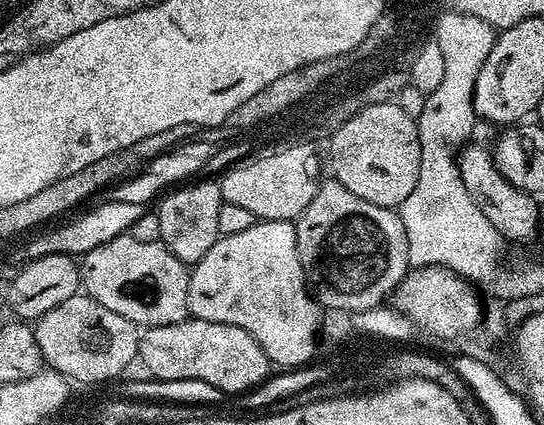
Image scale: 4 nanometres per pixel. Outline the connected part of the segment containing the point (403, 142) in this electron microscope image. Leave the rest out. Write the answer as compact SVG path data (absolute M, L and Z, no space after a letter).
M396 102L371 104L355 113L332 132L329 159L333 162L332 178L351 189L355 197L371 201L371 205L400 208L415 181L419 181L419 133L417 120L407 117Z

